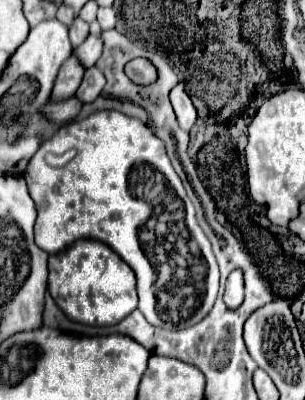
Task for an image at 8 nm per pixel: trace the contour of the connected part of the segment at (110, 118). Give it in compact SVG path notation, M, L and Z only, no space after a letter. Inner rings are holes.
M98 111L92 113L86 119L70 121L62 125L50 139L46 139L40 149L34 153L34 157L28 163L28 169L24 173L24 179L28 183L30 195L36 203L38 219L34 225L34 235L36 235L36 245L44 249L48 255L56 255L66 251L70 243L78 239L98 239L100 243L106 243L116 251L136 273L138 279L138 309L146 317L148 323L156 327L164 327L166 323L158 317L156 313L156 289L154 289L154 269L150 261L146 259L140 243L138 243L138 229L148 221L152 215L152 207L142 201L142 191L146 173L138 173L140 165L150 165L158 173L162 173L168 181L168 185L174 189L174 193L182 199L184 203L184 213L186 213L186 227L190 229L192 239L196 241L202 259L208 265L208 275L206 275L206 293L202 297L202 305L198 309L198 319L194 323L202 321L208 311L212 309L216 295L218 295L218 263L214 259L212 247L208 237L202 233L202 229L196 223L194 217L194 207L190 199L184 193L182 181L176 175L174 167L170 165L170 159L166 155L164 143L146 127L146 123L126 117L120 111ZM66 149L76 149L76 157L66 165L66 167L50 167L44 157L46 153L58 153L62 155ZM136 169L136 179L130 181L128 189L128 177Z

